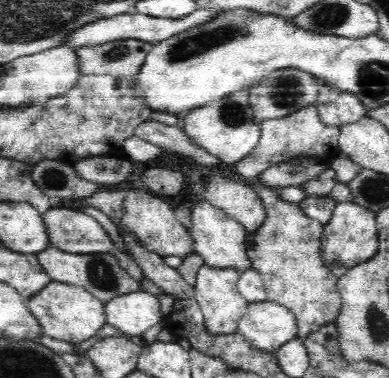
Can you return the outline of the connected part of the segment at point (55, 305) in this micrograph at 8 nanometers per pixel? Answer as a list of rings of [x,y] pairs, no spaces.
[[[52,281],[26,302],[32,314],[39,319],[43,333],[59,340],[78,343],[96,335],[98,329],[106,323],[106,304],[83,287]]]

